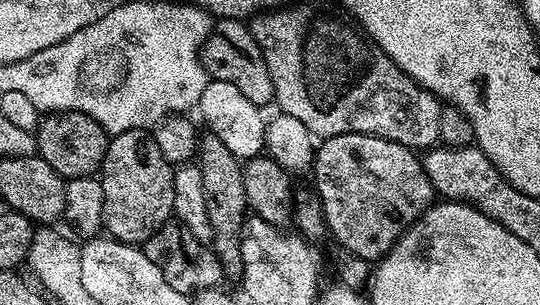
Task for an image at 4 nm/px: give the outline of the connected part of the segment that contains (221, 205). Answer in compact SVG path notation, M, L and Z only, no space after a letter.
M204 133L201 134L198 139L198 166L200 168L200 172L202 173L202 194L204 200L206 201L206 213L210 213L210 229L212 230L212 241L210 246L212 250L215 251L216 256L218 257L218 261L220 262L220 264L222 265L222 269L224 270L225 276L243 276L244 262L242 261L242 249L240 248L240 234L242 233L242 229L244 228L244 220L249 214L250 208L248 206L248 202L246 201L246 185L242 185L242 173L244 172L244 169L241 160L236 159L234 157L234 153L230 153L230 149L226 149L226 145L222 145L222 141L218 141L218 137L214 137L213 135Z

